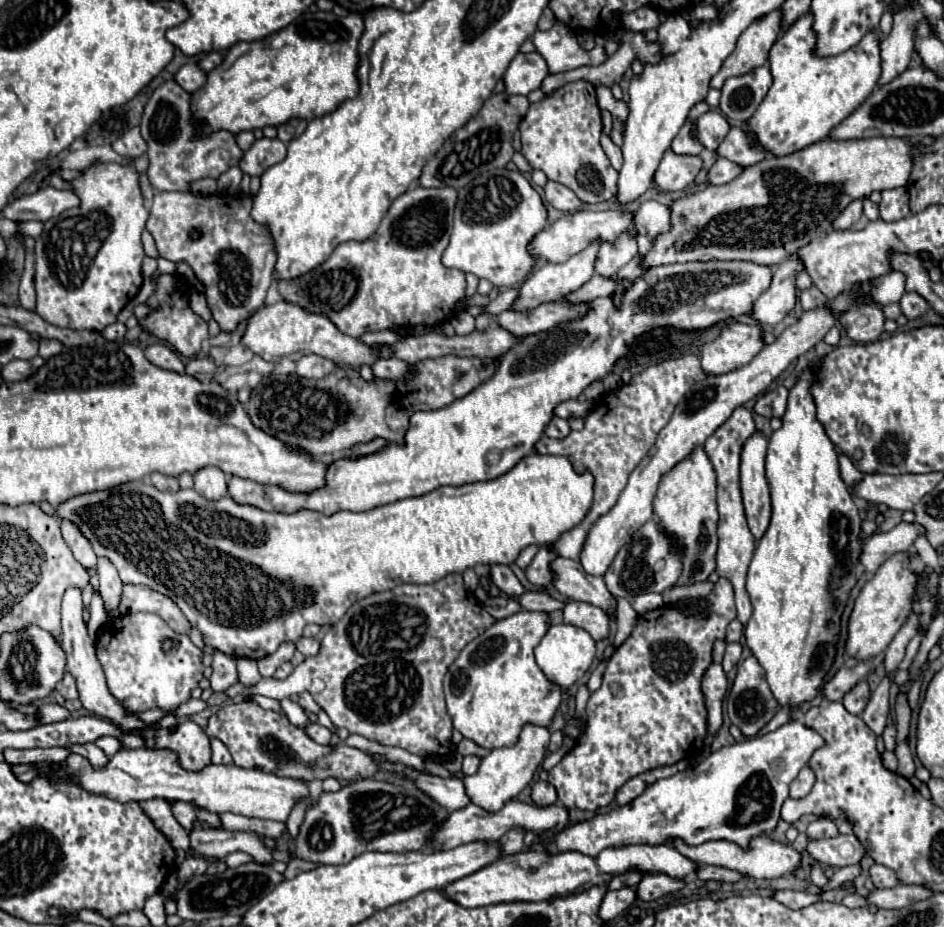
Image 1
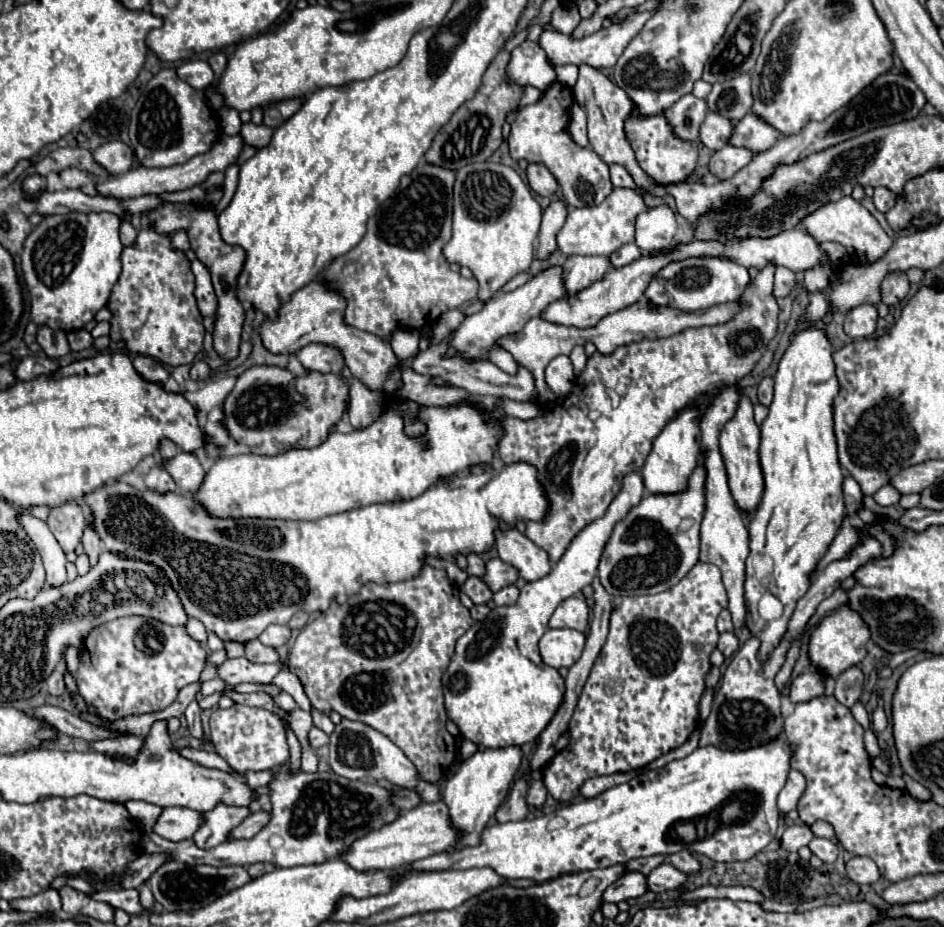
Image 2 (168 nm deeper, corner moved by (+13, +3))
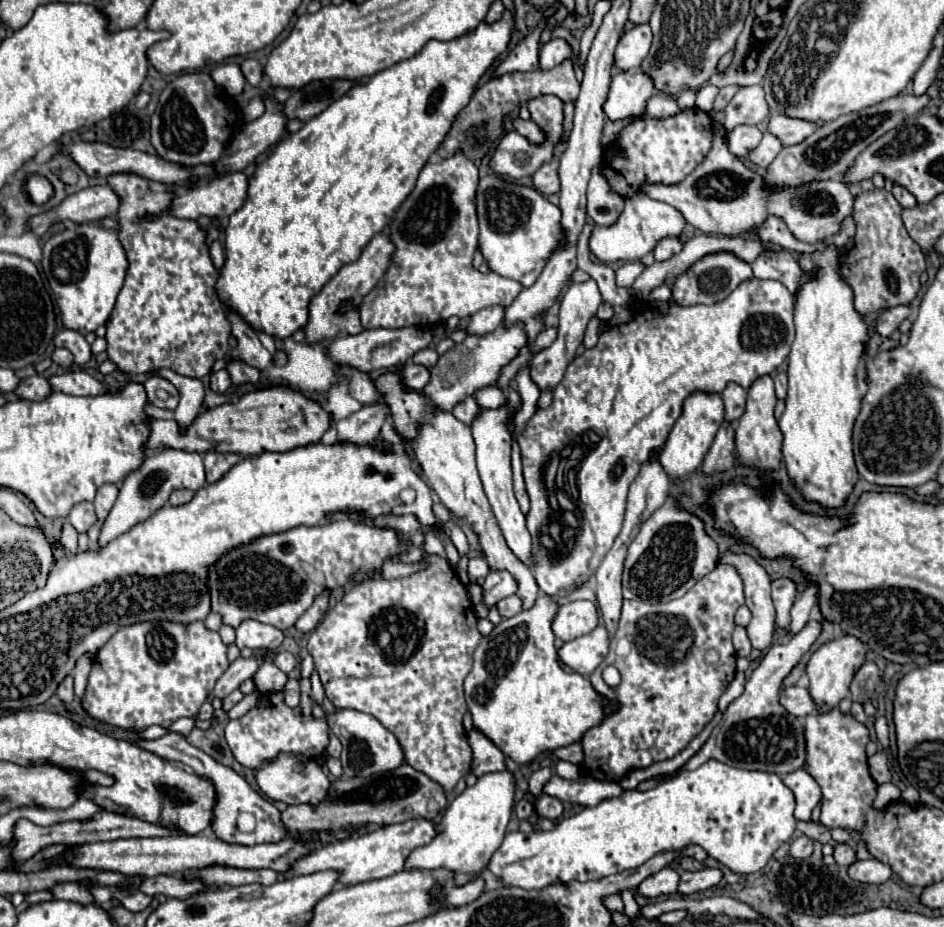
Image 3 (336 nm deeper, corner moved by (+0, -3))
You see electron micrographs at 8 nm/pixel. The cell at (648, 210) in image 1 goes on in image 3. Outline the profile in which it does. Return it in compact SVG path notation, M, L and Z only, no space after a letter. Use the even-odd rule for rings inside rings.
M666 237L656 245L654 257L656 257L656 261L668 261L672 255L676 255L680 251L682 251L680 239L678 237Z

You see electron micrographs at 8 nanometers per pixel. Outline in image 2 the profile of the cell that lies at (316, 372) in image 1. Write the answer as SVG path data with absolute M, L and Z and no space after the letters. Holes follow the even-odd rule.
M311 343L311 345L303 347L297 353L297 359L309 371L341 373L341 369L343 369L341 353L337 349L333 349L333 347L321 347L319 343Z

